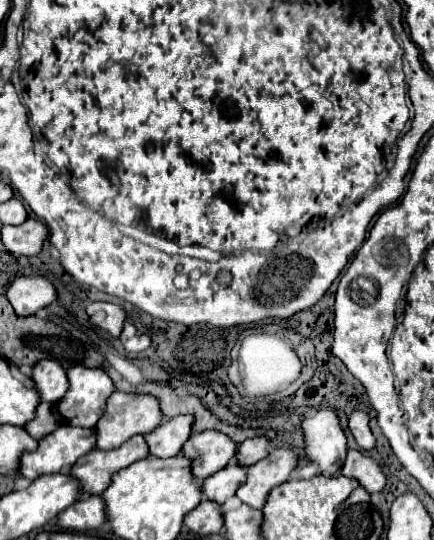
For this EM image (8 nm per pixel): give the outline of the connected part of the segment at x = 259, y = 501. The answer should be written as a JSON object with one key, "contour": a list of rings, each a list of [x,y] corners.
{"contour":[[[290,447],[272,449],[266,459],[248,467],[248,481],[236,491],[236,495],[242,503],[254,509],[262,509],[268,493],[276,485],[288,481],[292,471],[298,467],[298,461],[298,453]]]}

